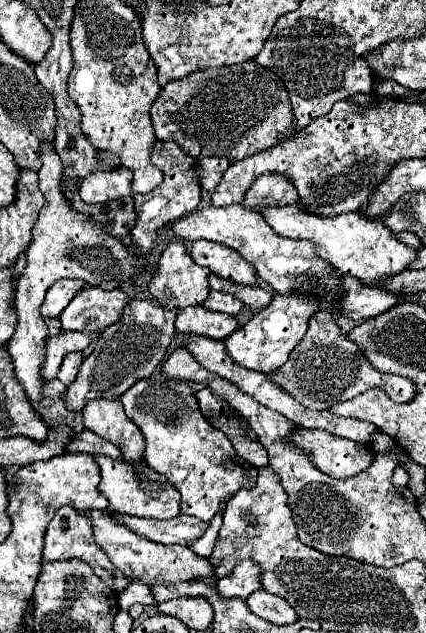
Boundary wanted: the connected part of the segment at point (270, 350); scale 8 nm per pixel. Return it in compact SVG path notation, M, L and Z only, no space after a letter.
M275 294L269 306L265 306L243 328L233 332L225 340L225 350L237 364L257 372L271 374L273 370L281 368L281 364L287 362L289 352L301 342L313 314L315 314L313 302L305 302L305 298L297 298L297 294L293 294L293 298Z

